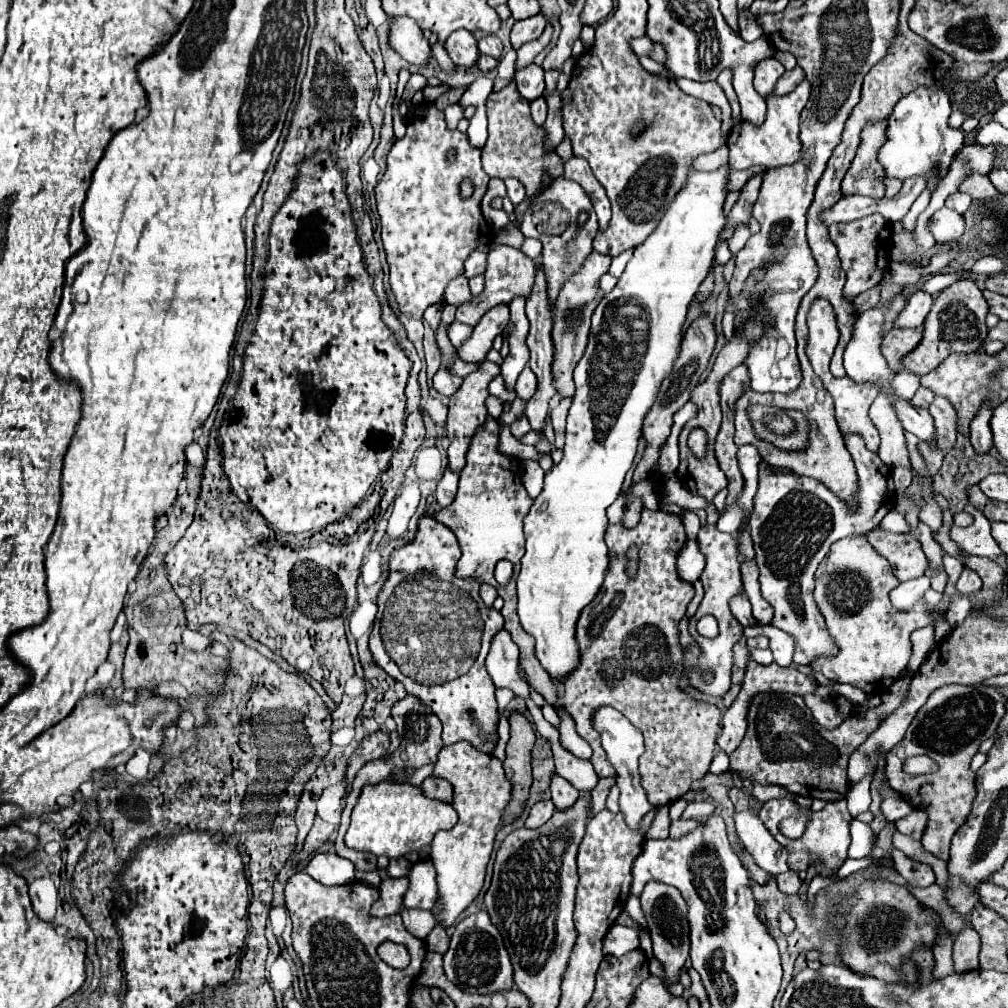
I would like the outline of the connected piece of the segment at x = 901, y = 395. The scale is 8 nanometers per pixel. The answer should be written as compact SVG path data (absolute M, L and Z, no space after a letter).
M901 371L893 377L893 383L891 387L893 393L895 393L895 399L903 399L903 401L911 401L915 391L919 389L919 377L915 373L909 373L909 371Z

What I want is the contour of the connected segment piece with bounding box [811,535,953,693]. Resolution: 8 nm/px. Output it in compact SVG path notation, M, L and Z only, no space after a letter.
M849 535L847 539L839 539L839 543L831 545L831 551L827 553L823 563L815 571L813 597L815 597L815 603L821 611L821 615L825 617L831 637L839 645L839 657L815 661L811 667L817 673L823 673L827 679L835 679L839 683L855 685L867 693L867 689L869 691L887 689L891 683L885 683L883 677L891 669L907 669L907 663L911 657L909 635L919 627L931 625L931 619L935 619L935 615L945 615L953 599L949 595L943 595L943 603L939 603L939 607L935 607L935 611L927 611L927 607L923 607L923 599L919 599L919 603L915 603L915 607L911 607L911 611L899 611L897 607L891 605L891 599L889 599L889 593L895 589L895 585L899 585L899 581L893 575L891 565L867 543L865 535Z

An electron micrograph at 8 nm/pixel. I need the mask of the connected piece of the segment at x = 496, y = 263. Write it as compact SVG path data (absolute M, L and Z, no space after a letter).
M493 245L489 259L487 259L483 293L473 297L471 301L459 305L455 319L461 323L467 323L467 325L475 325L489 309L493 309L497 305L509 305L511 299L515 299L515 295L527 297L531 293L533 281L535 281L535 263L531 259L527 259L527 255L523 255L519 249L513 249L513 247Z

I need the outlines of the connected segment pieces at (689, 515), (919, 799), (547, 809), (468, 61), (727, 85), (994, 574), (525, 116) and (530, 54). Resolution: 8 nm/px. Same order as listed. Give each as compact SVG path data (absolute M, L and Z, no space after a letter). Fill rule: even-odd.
M685 511L685 513L683 513L683 527L685 527L687 539L697 539L697 533L699 533L699 529L701 529L699 517L697 517L693 511Z
M945 685L929 695L927 703L917 711L915 719L911 721L905 737L887 753L889 785L897 793L901 793L901 797L907 803L911 803L913 809L921 809L927 813L927 827L921 837L921 847L923 851L935 855L937 859L943 859L943 861L949 859L951 837L957 833L957 829L965 823L967 815L971 813L971 805L977 791L975 791L975 773L969 769L969 765L971 765L973 755L979 751L979 745L997 733L997 725L1005 715L1005 703L1007 703L1007 697L997 687L991 687L991 685ZM911 755L927 755L935 759L939 763L939 771L933 775L923 775L923 777L911 777L903 773L901 771L903 759Z
M539 801L539 803L535 803L531 807L531 811L529 811L525 827L527 829L539 829L543 823L547 823L551 819L553 811L555 811L555 807L553 807L551 801Z
M455 31L447 37L447 41L443 43L445 51L449 53L451 61L455 65L463 65L463 67L471 67L477 63L479 59L479 49L477 49L477 41L473 37L473 33L469 31Z
M725 69L725 71L721 71L721 75L717 77L717 83L723 87L723 91L725 91L727 99L729 99L729 105L731 105L731 109L733 109L733 115L741 117L741 113L739 113L739 101L737 101L737 95L735 95L735 91L733 91L731 79L733 79L733 77L731 77L731 69Z
M963 555L963 567L973 569L981 581L983 581L983 589L989 589L989 587L995 587L999 589L1005 579L1005 571L1001 565L997 565L995 561L989 561L989 559L981 559L981 557L971 557L971 555Z
M509 83L499 93L491 93L485 105L489 119L489 139L487 147L481 149L481 159L483 169L490 178L519 179L527 191L525 199L531 199L531 195L539 191L543 175L551 175L551 181L563 175L563 161L559 159L559 155L555 151L551 151L551 155L543 151L543 127L535 127L529 113L529 103L519 95L515 83Z
M547 27L547 29L543 31L543 35L541 35L537 41L525 43L525 47L521 47L521 49L517 51L517 69L521 69L521 67L525 67L525 65L533 63L535 55L537 55L537 53L541 53L541 51L547 47L549 37L551 37L551 27Z

